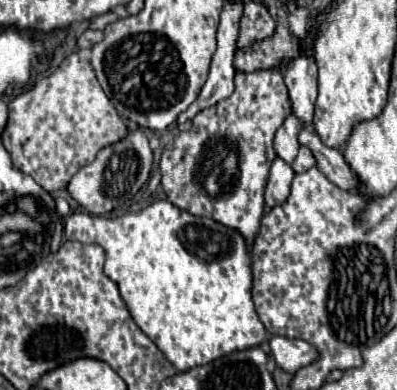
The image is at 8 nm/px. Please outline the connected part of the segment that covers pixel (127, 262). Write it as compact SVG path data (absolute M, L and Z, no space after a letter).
M155 201L139 212L128 211L113 217L110 213L91 215L83 208L74 212L65 221L65 237L71 241L97 243L105 249L105 273L117 283L119 293L139 329L163 351L177 371L207 365L217 357L255 347L265 341L265 327L251 301L249 249L237 231L179 211L169 201Z

